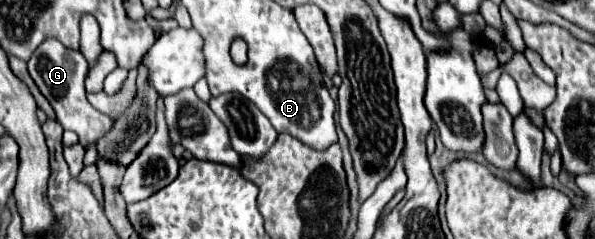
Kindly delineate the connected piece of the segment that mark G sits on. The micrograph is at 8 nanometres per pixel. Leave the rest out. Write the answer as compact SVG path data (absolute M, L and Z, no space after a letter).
M47 37L45 43L41 43L29 59L29 75L33 77L39 91L47 97L47 101L55 109L57 121L63 125L63 129L75 131L79 135L79 143L85 149L89 145L97 145L99 139L113 129L113 119L99 113L85 97L83 81L87 77L87 69L89 69L89 63L83 57L83 53L77 49L65 47L55 37Z

